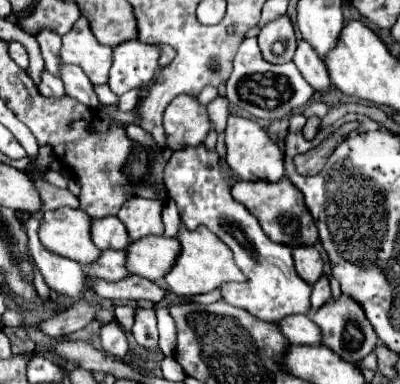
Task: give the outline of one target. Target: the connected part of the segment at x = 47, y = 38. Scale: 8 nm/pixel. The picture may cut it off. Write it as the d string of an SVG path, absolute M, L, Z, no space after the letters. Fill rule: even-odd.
M40 31L36 35L40 49L42 49L42 57L46 61L46 71L52 73L54 77L60 77L60 35L52 33L52 31Z

